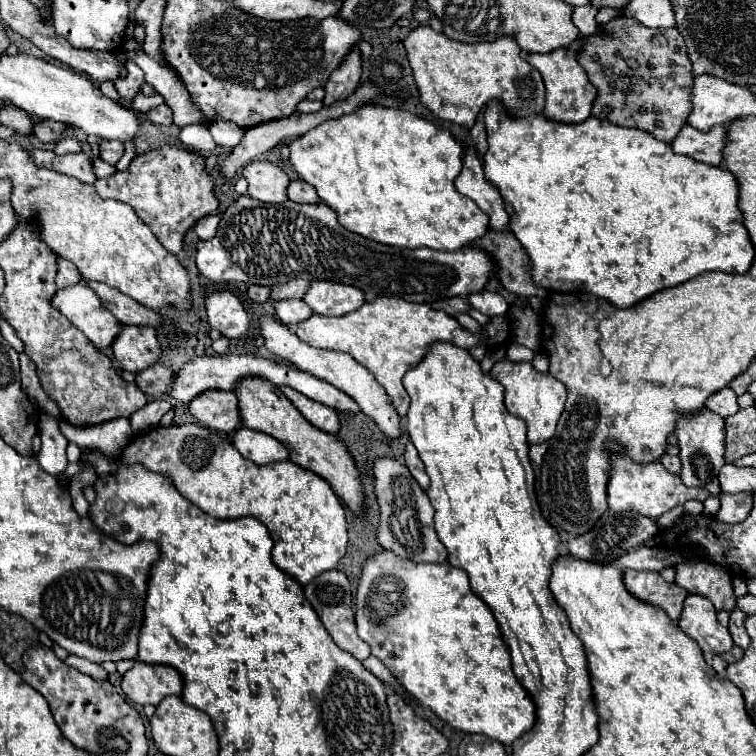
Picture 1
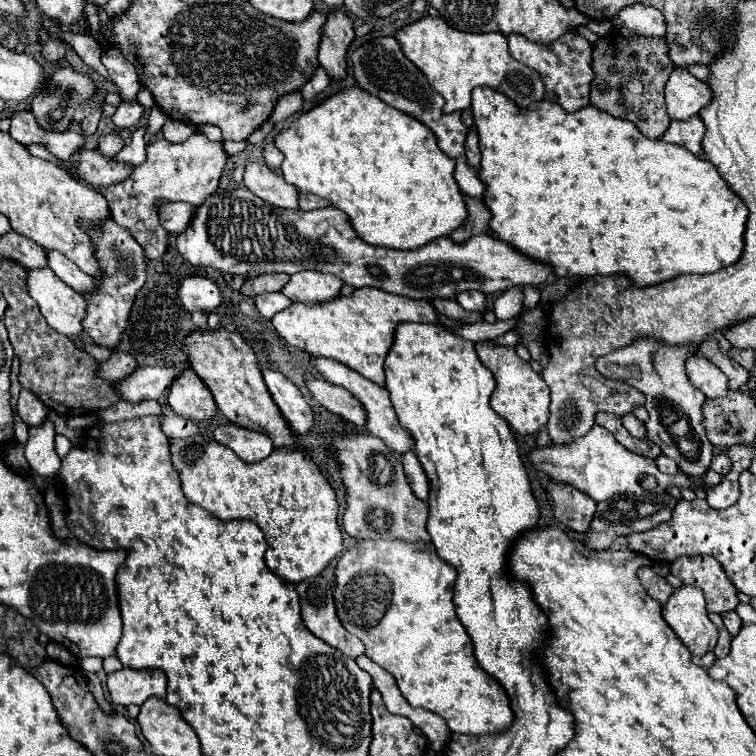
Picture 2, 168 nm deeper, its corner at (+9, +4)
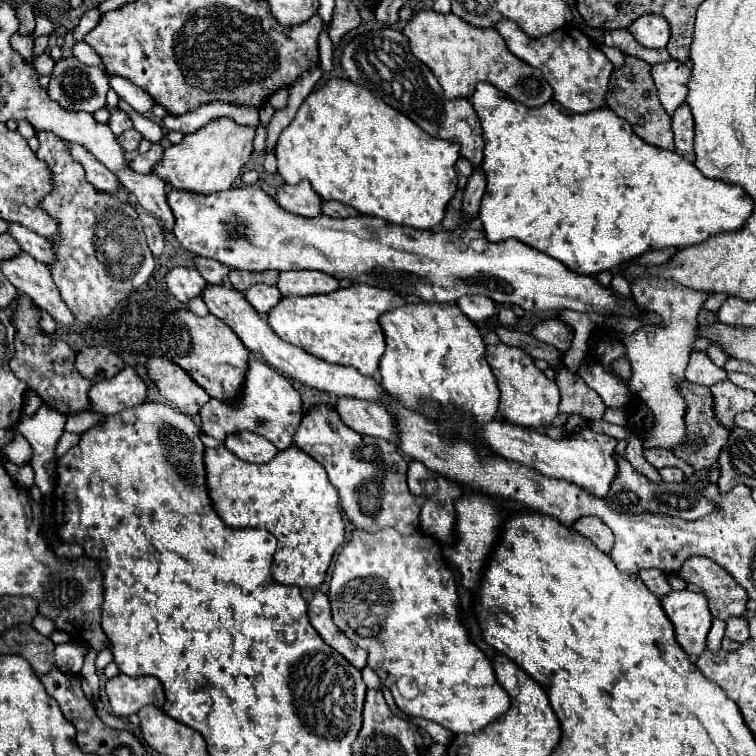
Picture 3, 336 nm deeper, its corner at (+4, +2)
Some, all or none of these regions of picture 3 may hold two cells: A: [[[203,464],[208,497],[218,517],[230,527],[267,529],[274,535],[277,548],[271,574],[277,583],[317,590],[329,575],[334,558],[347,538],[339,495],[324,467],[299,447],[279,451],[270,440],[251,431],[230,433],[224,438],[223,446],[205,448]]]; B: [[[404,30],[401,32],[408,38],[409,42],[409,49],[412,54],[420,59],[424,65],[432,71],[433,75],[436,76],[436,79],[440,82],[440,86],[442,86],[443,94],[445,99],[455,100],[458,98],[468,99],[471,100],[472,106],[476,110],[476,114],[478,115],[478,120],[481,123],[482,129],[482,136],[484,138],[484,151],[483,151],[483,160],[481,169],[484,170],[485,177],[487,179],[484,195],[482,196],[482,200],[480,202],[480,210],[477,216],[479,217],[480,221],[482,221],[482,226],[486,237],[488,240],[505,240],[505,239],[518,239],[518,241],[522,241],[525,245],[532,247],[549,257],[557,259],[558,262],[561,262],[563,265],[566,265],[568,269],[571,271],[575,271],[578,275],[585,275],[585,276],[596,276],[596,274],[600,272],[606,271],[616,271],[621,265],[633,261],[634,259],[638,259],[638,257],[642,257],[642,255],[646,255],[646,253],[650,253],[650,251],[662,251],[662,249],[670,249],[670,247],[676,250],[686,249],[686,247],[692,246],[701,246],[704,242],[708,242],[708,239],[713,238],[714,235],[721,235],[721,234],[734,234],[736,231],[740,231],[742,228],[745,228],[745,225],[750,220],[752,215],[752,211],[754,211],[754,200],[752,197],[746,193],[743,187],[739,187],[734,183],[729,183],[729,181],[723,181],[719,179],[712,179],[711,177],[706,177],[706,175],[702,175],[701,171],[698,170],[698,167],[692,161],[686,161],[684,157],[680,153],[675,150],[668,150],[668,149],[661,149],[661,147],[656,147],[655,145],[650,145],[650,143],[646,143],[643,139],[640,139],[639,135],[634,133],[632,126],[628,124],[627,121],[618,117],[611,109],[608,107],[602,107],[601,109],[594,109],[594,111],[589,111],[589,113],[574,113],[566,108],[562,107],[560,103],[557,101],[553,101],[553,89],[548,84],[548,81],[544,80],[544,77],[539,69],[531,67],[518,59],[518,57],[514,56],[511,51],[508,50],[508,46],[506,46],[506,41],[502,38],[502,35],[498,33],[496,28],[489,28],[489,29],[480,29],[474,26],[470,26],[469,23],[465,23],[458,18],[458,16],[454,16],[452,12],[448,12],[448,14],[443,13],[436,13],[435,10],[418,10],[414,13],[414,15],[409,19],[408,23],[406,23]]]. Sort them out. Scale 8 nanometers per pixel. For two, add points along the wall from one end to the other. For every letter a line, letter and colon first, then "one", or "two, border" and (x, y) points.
A: two, border (222, 446), (225, 446), (243, 460), (254, 463), (265, 463), (279, 451)
B: two, border (471, 99), (475, 85), (479, 81), (487, 81), (525, 106), (537, 106), (552, 100)

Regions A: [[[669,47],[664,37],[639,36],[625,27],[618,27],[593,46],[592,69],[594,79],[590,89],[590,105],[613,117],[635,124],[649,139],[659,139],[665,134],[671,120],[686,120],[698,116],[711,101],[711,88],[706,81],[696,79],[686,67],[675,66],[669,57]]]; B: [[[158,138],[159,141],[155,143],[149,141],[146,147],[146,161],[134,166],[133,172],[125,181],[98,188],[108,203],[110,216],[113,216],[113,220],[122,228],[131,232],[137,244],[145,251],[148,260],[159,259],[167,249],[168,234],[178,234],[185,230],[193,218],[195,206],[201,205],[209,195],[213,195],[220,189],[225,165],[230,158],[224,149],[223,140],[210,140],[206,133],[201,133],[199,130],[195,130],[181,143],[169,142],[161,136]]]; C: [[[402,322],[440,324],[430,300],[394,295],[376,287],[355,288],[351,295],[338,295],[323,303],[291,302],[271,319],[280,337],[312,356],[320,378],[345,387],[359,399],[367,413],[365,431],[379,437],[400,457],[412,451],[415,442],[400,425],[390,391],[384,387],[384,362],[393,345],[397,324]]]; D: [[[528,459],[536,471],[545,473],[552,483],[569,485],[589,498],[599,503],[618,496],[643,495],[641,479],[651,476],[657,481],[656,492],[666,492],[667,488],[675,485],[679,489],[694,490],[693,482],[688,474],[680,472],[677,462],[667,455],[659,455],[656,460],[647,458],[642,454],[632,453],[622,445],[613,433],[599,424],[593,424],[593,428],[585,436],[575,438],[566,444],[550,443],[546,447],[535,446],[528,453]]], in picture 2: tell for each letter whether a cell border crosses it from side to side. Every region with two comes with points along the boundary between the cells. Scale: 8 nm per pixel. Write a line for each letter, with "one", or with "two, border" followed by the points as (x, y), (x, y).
A: two, border (676, 66), (669, 73), (663, 90), (665, 109), (671, 119)
B: two, border (194, 206), (186, 201), (165, 199), (157, 199), (153, 203), (158, 221), (167, 234)
C: two, border (313, 359), (317, 356), (331, 358), (383, 386)
D: two, border (655, 460), (656, 466), (663, 473), (679, 472)

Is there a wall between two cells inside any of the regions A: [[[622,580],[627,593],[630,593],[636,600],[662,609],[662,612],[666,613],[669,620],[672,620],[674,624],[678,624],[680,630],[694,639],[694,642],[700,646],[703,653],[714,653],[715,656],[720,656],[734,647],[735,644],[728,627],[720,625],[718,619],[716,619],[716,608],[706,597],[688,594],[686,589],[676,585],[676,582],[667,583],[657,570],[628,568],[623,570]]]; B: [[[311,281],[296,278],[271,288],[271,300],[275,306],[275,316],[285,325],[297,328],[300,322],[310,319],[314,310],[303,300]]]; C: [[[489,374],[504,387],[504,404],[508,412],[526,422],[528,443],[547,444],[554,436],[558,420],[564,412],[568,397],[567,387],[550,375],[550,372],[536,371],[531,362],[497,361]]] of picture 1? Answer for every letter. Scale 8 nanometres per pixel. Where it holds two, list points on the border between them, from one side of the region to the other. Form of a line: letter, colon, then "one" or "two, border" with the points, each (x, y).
A: two, border (689, 594), (683, 601), (678, 623)
B: two, border (302, 299), (286, 298), (277, 300), (274, 303)
C: one

